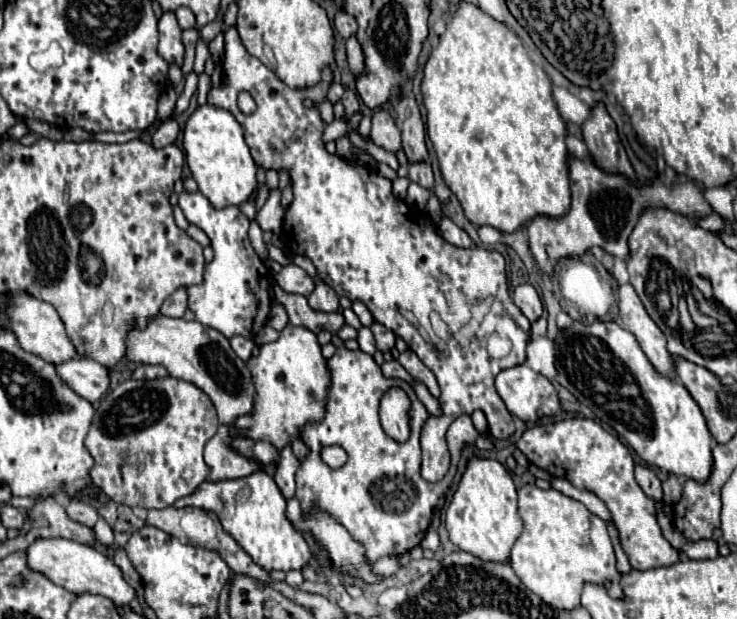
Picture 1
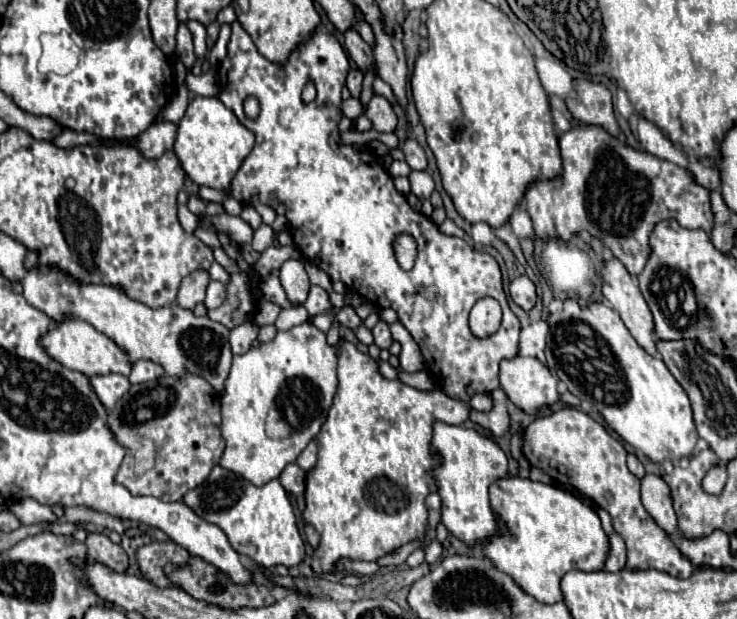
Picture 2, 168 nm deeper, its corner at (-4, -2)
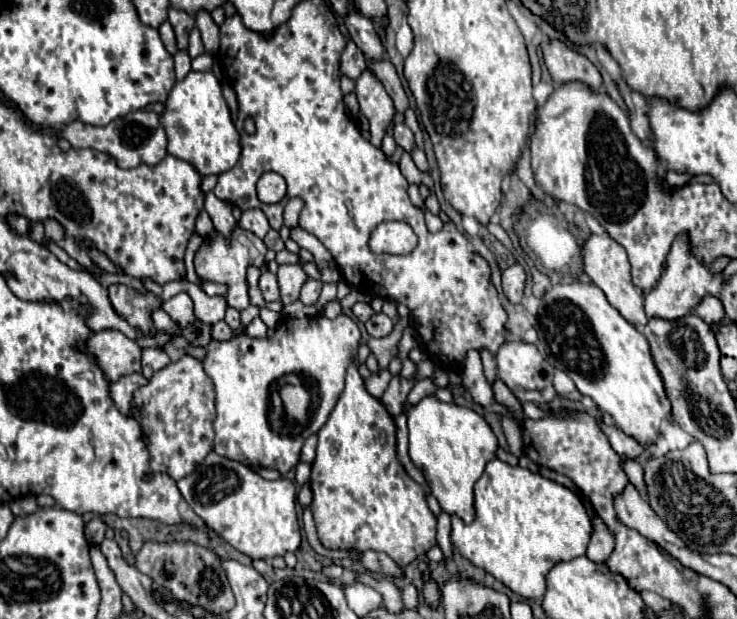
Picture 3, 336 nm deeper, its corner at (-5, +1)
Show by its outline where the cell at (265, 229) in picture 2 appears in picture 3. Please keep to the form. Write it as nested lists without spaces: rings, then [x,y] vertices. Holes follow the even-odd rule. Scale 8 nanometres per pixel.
[[[239,224],[233,228],[231,238],[227,240],[221,232],[211,230],[209,234],[203,236],[203,244],[199,246],[195,254],[195,270],[201,280],[211,280],[227,286],[227,300],[235,300],[237,310],[245,310],[249,306],[249,294],[247,294],[247,268],[265,266],[265,244],[261,238],[257,238],[253,232],[243,230]]]

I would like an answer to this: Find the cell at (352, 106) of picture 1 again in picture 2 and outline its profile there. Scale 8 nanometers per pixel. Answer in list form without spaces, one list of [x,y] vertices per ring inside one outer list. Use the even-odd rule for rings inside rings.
[[[350,71],[348,73],[348,89],[350,89],[350,95],[354,97],[354,99],[358,99],[360,97],[360,91],[362,91],[362,71]]]

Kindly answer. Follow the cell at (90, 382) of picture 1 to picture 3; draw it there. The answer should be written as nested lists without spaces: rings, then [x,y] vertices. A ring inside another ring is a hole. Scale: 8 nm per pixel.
[[[129,374],[123,376],[119,382],[111,384],[111,398],[115,402],[115,406],[123,412],[123,414],[131,414],[131,402],[133,402],[133,392],[141,386],[147,384],[147,378],[143,378],[143,374]]]

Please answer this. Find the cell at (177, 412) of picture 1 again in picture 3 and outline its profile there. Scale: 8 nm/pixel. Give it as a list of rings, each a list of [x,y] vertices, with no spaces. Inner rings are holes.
[[[181,356],[167,368],[153,374],[147,386],[135,392],[135,406],[141,406],[141,428],[149,450],[151,472],[165,472],[179,480],[195,470],[213,450],[215,392],[203,364],[193,356]],[[181,408],[187,412],[181,416]]]

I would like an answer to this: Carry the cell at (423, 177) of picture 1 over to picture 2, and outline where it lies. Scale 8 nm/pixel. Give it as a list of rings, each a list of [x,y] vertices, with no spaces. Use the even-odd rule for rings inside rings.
[[[408,139],[408,141],[402,145],[402,153],[404,153],[406,163],[410,165],[412,171],[426,171],[426,167],[428,167],[426,155],[424,155],[422,147],[420,147],[414,139]]]

